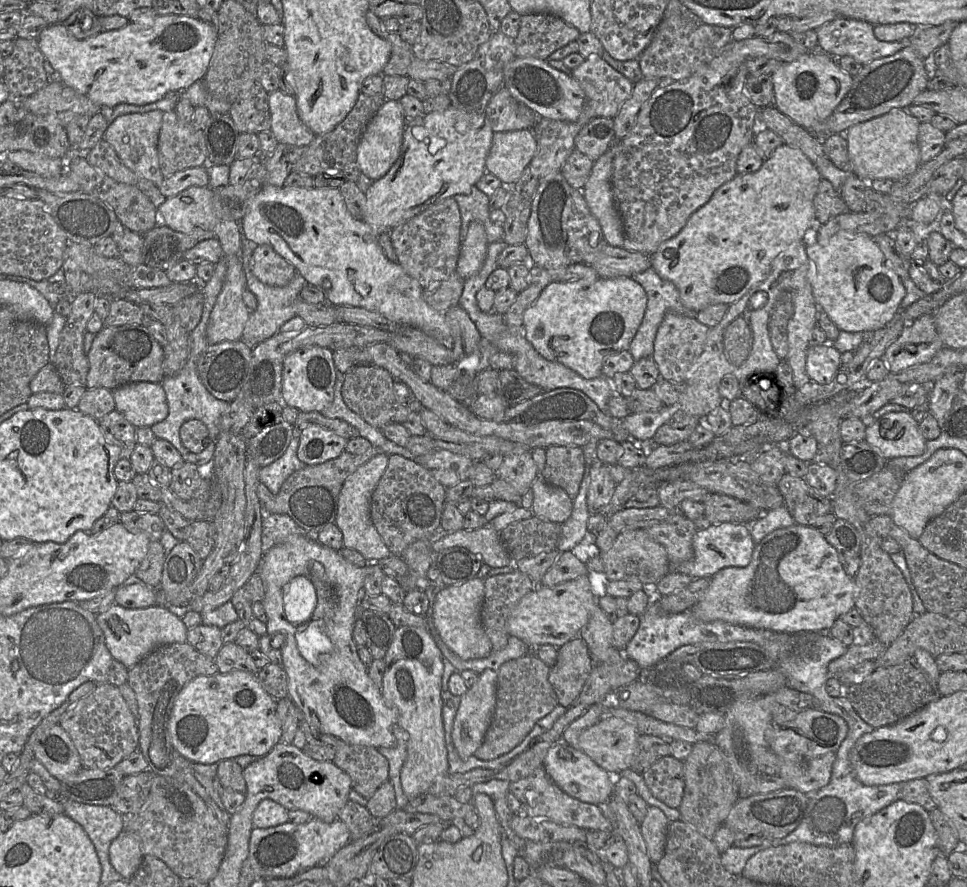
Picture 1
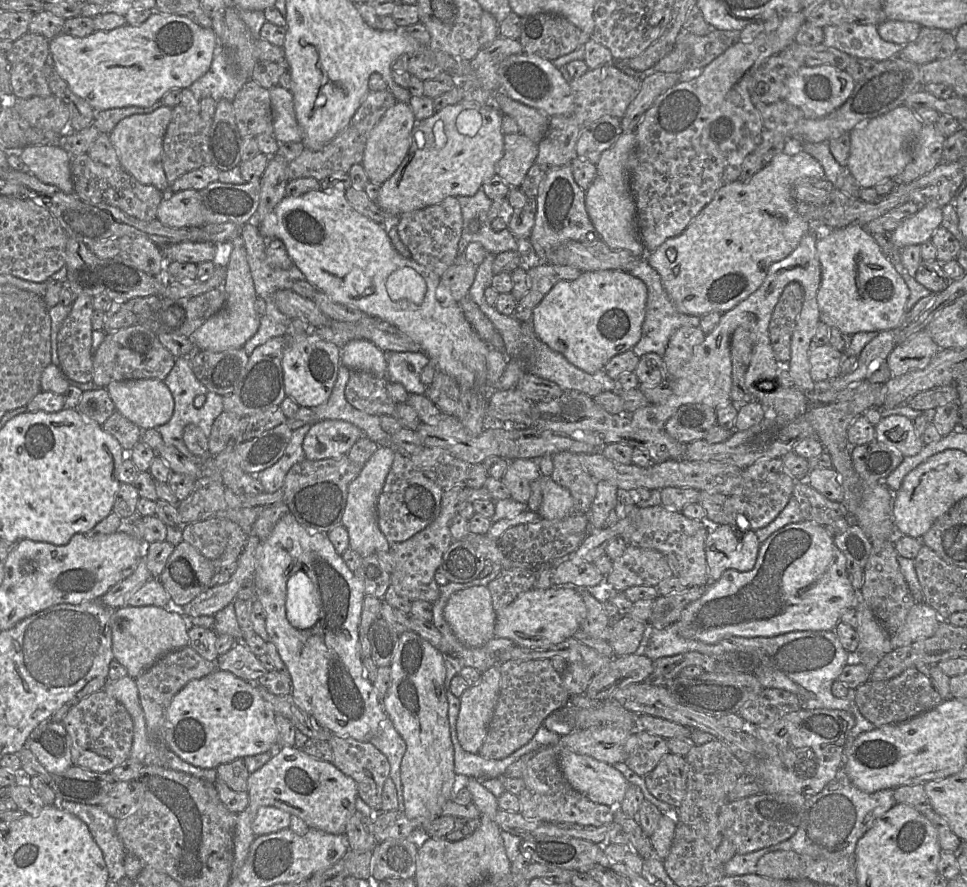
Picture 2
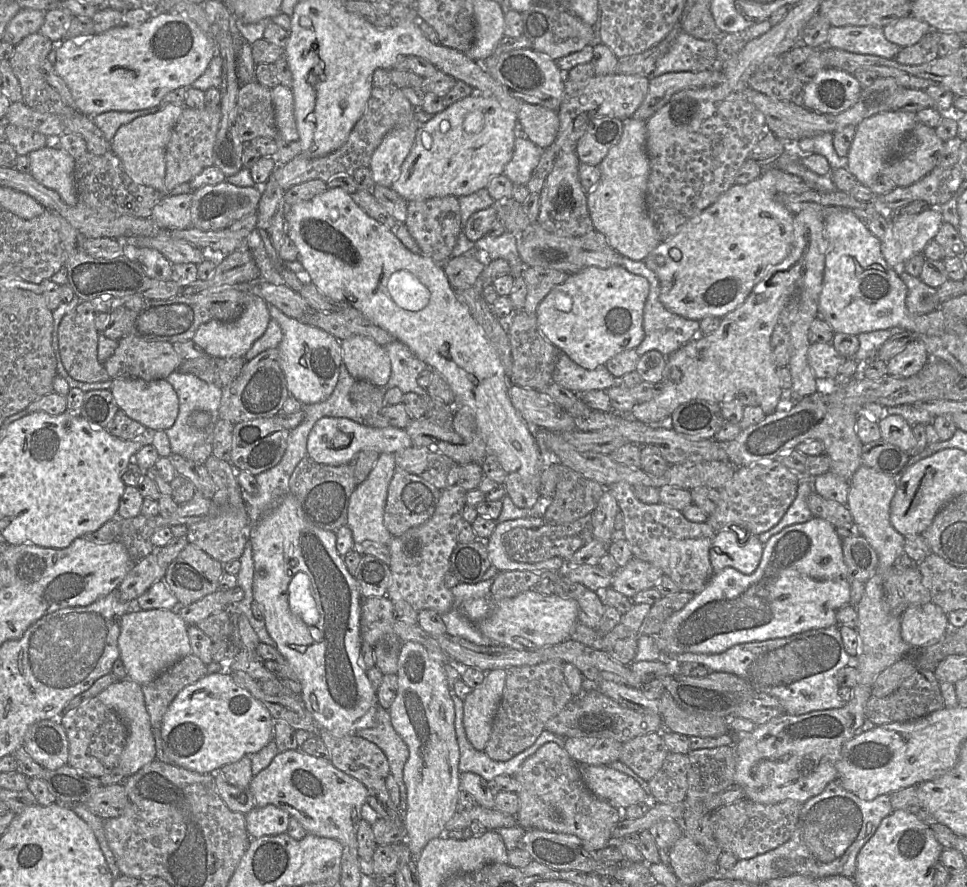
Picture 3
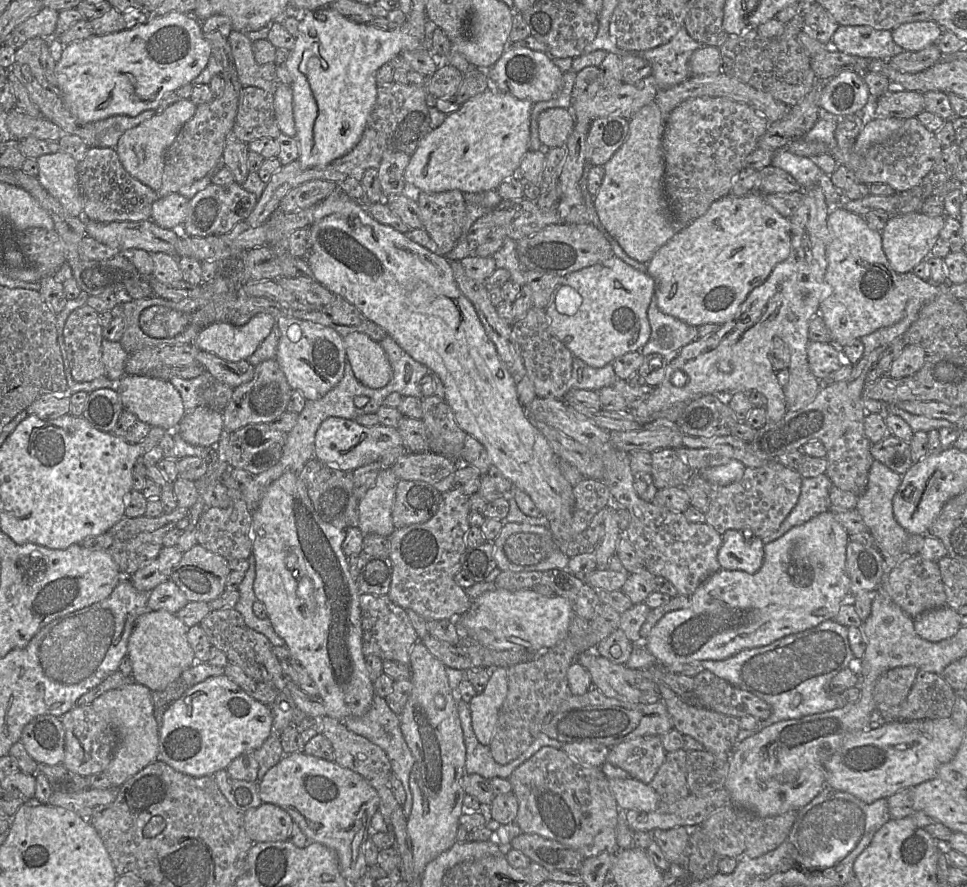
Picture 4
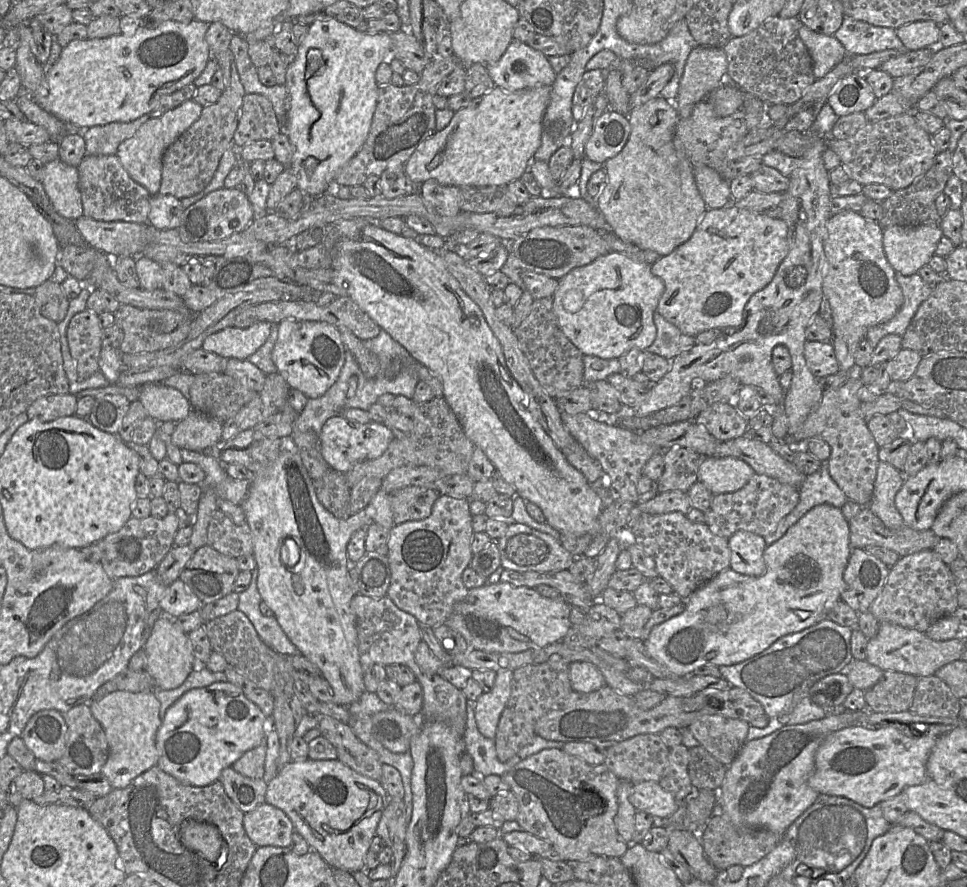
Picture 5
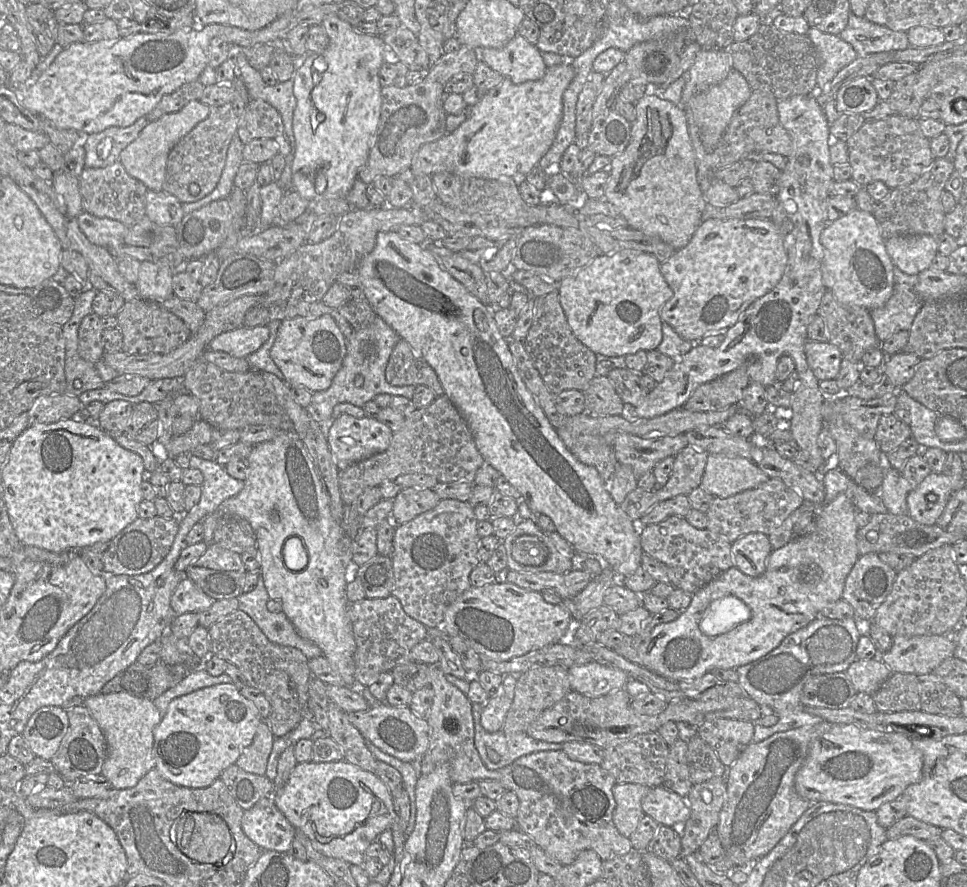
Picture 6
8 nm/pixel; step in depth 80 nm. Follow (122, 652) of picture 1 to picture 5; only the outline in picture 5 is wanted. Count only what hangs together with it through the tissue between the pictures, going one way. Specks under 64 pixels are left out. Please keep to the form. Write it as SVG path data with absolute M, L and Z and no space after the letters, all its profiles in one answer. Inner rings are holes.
M167 615L161 616L155 622L151 634L143 646L143 650L145 651L147 660L144 670L152 677L157 689L177 688L195 669L195 666L197 666L196 658L193 655L193 649L188 635L182 631L182 629L175 623L173 618L177 617L169 617Z

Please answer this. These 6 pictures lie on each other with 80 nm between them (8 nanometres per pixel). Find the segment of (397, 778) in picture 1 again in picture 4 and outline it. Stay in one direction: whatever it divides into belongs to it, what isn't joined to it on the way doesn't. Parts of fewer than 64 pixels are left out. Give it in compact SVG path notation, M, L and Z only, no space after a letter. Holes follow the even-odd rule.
M375 694L370 709L364 715L359 717L347 717L343 720L343 723L351 732L364 736L385 751L390 760L392 771L396 773L405 789L406 798L402 808L406 819L408 819L413 803L409 778L414 764L414 757L401 732L399 716L390 709L384 698Z

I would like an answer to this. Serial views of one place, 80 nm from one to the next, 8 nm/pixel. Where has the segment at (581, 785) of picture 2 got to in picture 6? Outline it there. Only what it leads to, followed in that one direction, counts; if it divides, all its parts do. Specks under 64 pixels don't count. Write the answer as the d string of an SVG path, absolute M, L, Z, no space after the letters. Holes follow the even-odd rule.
M662 785L650 788L642 800L643 812L660 825L680 829L691 812L687 799Z

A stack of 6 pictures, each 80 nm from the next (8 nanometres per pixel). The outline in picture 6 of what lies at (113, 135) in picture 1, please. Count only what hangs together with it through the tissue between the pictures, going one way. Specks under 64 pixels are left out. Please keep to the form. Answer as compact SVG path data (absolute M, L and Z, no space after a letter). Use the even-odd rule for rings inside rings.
M192 100L181 110L165 114L159 119L149 122L138 137L121 151L119 162L131 177L140 181L148 190L163 191L166 163L171 149L199 122L206 119L209 112L209 106L200 100Z

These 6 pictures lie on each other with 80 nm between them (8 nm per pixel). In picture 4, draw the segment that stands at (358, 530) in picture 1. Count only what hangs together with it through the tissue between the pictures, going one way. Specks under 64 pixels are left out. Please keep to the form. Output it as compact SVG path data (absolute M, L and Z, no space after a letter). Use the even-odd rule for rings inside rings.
M391 468L382 469L375 486L358 501L358 525L362 534L389 537L395 530L392 508L398 479Z

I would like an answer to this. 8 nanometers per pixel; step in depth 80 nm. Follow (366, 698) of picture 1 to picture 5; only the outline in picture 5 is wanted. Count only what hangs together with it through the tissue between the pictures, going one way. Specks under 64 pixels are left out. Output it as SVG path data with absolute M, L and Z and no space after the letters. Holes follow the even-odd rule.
M291 437L283 441L283 449L273 461L253 473L246 498L240 506L253 536L253 555L258 569L257 588L262 601L273 611L273 616L299 652L320 669L321 676L333 690L332 702L348 707L366 689L360 664L356 617L351 610L355 595L350 586L347 545L356 531L367 529L374 523L373 518L365 509L347 519L331 514L317 498L313 480ZM287 538L292 538L300 548L300 560L290 569L281 561L281 546Z

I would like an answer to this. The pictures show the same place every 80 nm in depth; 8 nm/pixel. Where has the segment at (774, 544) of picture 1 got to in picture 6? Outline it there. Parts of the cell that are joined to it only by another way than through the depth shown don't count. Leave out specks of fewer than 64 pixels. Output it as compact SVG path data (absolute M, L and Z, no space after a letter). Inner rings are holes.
M845 493L817 508L814 530L807 535L793 537L785 546L772 550L763 574L751 577L733 566L695 591L689 606L681 611L674 621L656 625L649 638L644 640L639 648L641 665L674 682L699 678L713 669L737 669L777 648L789 634L819 617L824 607L841 599L846 578L860 556L857 550L859 527L855 520L857 508ZM728 595L742 600L750 608L751 617L717 636L704 634L699 627L701 613L711 601Z

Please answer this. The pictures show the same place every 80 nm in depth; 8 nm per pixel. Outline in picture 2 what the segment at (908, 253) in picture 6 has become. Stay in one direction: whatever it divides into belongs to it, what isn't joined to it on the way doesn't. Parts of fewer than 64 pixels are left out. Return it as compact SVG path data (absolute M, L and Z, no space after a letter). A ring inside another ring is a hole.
M925 205L892 232L893 242L899 250L908 245L921 245L931 239L941 221L942 209Z

